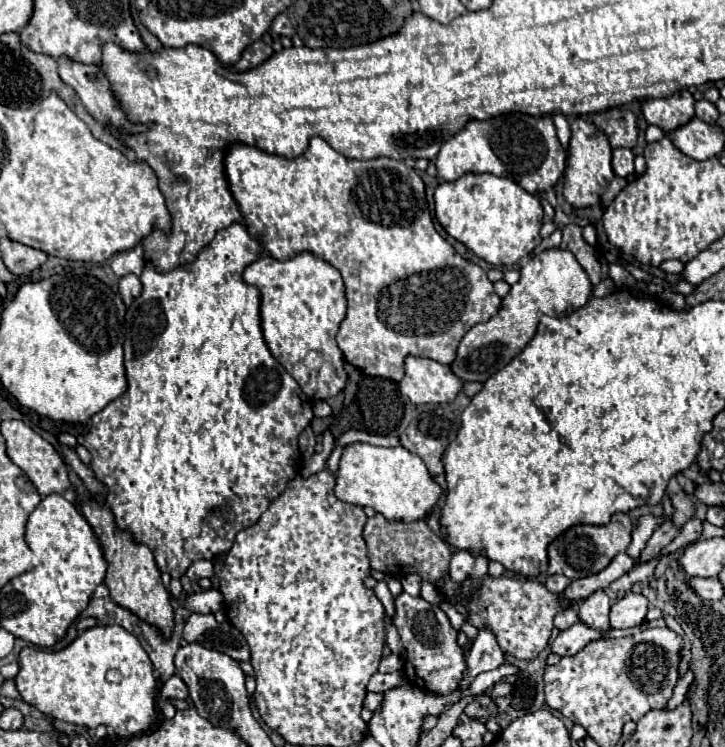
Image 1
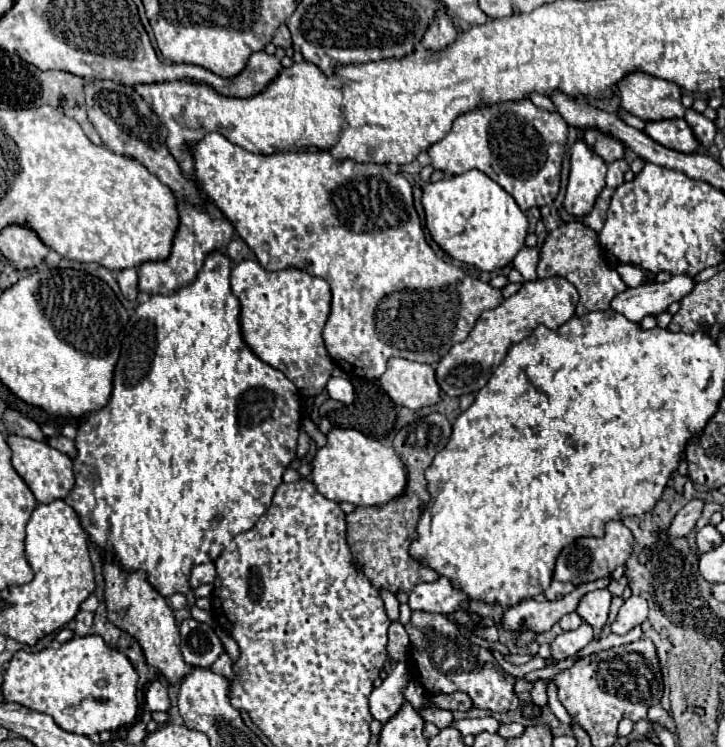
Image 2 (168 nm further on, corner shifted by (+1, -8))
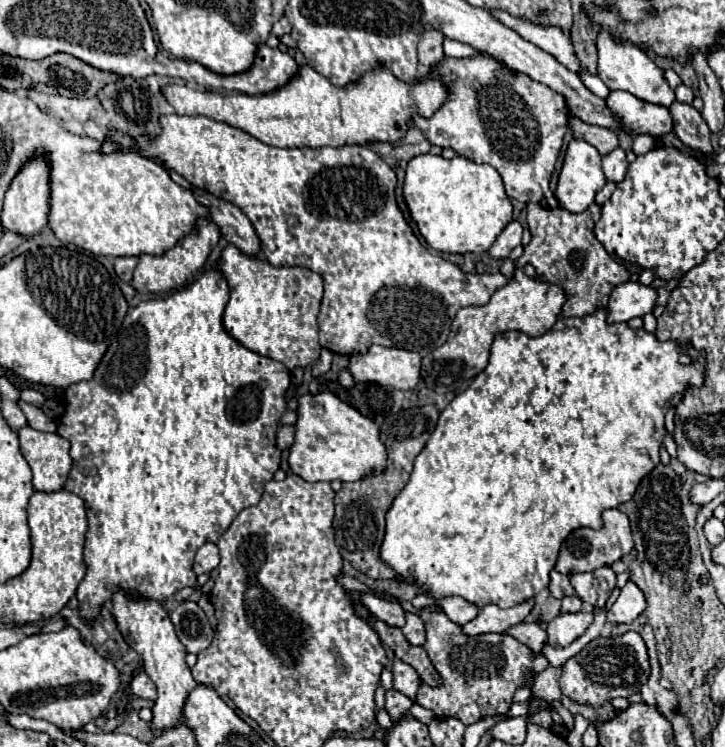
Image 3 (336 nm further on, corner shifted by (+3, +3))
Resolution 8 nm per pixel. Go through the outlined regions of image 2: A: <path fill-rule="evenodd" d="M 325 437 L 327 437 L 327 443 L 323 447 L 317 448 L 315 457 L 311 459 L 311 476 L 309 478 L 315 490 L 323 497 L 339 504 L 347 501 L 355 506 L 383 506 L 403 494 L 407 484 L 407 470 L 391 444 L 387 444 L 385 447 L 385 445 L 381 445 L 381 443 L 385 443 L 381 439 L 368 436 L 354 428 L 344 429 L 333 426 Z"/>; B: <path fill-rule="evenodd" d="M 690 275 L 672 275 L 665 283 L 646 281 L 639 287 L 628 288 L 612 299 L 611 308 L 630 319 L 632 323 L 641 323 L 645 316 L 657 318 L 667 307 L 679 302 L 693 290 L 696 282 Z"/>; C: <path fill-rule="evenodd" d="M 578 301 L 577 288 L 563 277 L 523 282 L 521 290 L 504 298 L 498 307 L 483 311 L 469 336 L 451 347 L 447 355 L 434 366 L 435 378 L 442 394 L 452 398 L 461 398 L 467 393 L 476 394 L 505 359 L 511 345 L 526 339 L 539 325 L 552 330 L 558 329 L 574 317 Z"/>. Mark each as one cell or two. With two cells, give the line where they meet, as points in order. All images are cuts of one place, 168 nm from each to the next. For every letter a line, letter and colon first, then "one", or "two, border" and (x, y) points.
A: one
B: one
C: one

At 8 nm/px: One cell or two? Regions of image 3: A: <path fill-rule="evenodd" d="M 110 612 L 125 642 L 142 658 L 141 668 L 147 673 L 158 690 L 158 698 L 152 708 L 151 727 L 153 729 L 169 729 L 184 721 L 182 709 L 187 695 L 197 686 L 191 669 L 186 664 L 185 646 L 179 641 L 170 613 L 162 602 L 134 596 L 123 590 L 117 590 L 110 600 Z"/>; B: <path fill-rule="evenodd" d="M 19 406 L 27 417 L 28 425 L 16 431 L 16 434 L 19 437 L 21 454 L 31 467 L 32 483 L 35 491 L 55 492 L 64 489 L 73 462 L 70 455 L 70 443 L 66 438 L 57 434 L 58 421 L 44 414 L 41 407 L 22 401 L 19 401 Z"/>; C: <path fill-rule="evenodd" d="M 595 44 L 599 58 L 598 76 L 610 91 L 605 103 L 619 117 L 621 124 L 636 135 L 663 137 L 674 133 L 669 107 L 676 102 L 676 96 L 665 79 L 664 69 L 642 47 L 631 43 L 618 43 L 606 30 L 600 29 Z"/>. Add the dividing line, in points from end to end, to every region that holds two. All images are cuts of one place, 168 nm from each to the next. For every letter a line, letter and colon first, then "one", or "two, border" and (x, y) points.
A: one
B: two, border (27, 425), (40, 431), (56, 433)
C: two, border (610, 91), (628, 91), (640, 99), (668, 107)

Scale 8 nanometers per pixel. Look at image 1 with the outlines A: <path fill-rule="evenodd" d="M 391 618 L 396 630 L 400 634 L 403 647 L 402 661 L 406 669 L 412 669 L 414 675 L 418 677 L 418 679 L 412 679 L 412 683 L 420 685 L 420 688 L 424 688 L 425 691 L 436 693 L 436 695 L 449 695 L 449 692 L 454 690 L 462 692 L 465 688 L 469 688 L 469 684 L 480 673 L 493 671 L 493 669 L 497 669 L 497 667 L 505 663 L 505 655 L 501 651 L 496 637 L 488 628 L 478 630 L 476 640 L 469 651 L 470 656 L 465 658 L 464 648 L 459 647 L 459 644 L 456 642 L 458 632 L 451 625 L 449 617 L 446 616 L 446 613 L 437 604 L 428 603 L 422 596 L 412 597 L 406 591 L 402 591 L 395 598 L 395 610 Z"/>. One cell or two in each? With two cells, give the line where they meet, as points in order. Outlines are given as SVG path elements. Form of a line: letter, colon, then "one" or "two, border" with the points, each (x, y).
A: two, border (466, 658), (465, 668), (457, 689)

